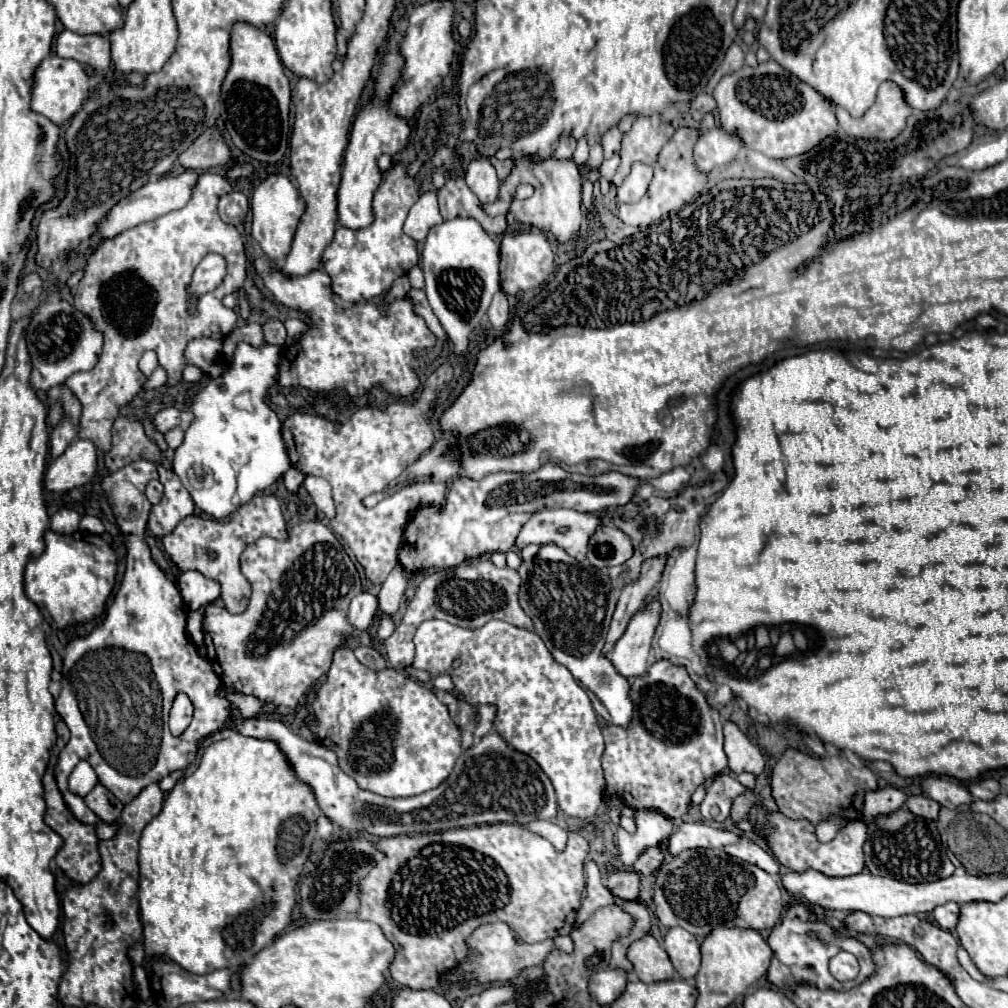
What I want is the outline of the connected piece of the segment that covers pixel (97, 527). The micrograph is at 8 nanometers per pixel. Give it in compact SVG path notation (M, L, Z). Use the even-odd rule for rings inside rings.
M85 516L85 518L81 520L81 530L93 532L95 535L102 535L105 532L105 527L99 518L95 518L95 516Z

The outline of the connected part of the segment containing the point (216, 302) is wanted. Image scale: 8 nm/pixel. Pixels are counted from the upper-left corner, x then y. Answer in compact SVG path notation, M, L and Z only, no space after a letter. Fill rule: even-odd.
M211 172L201 174L199 188L195 188L195 196L185 208L129 228L115 238L107 238L91 254L73 304L81 308L81 312L93 316L97 328L105 336L105 344L93 370L77 372L65 382L83 404L79 438L93 440L101 450L111 448L111 426L119 406L131 402L145 382L145 376L137 368L145 350L157 352L159 364L169 372L167 382L177 384L185 368L185 346L193 338L207 336L221 340L235 328L237 314L225 308L221 300L225 294L243 286L247 260L239 232L217 214L221 194L231 190L233 186L225 176ZM209 252L217 252L227 260L227 276L215 292L207 292L199 298L197 314L189 314L191 300L187 286L191 284L193 270Z

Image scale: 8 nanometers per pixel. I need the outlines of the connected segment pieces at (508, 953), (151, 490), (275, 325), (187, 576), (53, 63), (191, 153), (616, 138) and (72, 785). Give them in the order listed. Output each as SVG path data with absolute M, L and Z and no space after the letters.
M485 924L481 928L477 928L477 932L473 932L473 936L469 938L469 948L473 948L473 954L467 954L467 960L461 962L457 968L469 970L473 972L473 976L477 978L475 982L491 982L491 980L501 980L501 982L509 982L513 980L523 968L531 968L531 966L539 966L543 964L543 960L547 958L547 954L553 950L553 940L543 940L537 944L517 944L513 938L513 932L507 924Z
M151 480L147 484L147 490L145 490L145 496L149 498L151 504L159 504L163 500L163 484L159 480Z
M269 320L263 324L263 334L265 342L269 344L285 344L285 326L279 320Z
M195 570L179 574L179 590L189 610L199 610L219 598L219 584Z
M47 56L33 74L33 90L31 90L31 110L49 118L53 124L67 122L83 104L85 96L91 90L91 80L83 72L83 66L75 60Z
M209 128L183 154L179 154L179 162L185 170L203 172L209 168L225 168L231 162L231 154L221 132L217 128Z
M617 126L609 128L609 130L603 134L601 144L603 144L605 158L611 158L613 154L617 154L619 148L621 148L621 132L619 132L619 128L617 128Z
M81 760L69 776L69 790L77 796L89 794L97 782L99 782L99 778L97 778L93 766L87 760Z

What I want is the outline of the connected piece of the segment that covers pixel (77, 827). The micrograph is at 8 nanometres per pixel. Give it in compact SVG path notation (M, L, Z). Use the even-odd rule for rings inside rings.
M55 756L43 776L43 786L45 786L45 802L47 802L47 812L45 812L45 824L55 830L61 838L63 838L63 846L55 856L57 866L75 882L87 884L89 880L93 880L97 876L97 872L101 870L101 856L97 852L97 830L95 826L87 826L81 824L67 808L57 784L55 784L55 776L53 776L53 766L55 766Z

